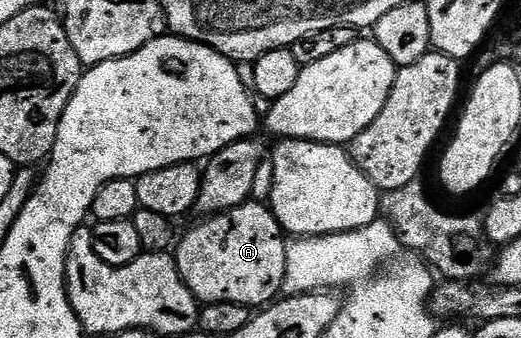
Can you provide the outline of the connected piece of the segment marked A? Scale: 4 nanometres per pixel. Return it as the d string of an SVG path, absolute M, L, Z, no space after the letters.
M251 199L240 207L229 209L226 213L207 216L195 229L188 230L183 237L181 234L176 245L178 270L184 283L194 292L199 302L227 301L251 307L265 307L282 293L287 238L284 236L282 224L274 218L273 208L269 204L257 205L256 201Z

